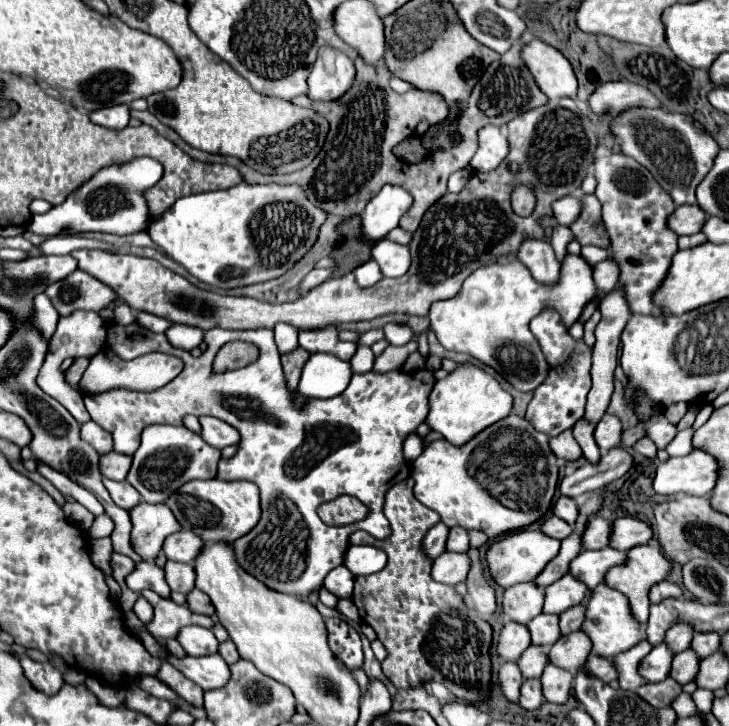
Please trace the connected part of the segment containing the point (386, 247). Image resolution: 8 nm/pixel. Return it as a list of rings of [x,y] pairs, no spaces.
[[[386,239],[372,247],[372,259],[380,265],[384,277],[402,277],[410,267],[408,245],[398,245]]]

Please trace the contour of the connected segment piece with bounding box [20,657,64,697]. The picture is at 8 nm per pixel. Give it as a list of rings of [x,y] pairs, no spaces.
[[[22,657],[20,665],[24,671],[24,677],[32,683],[32,687],[36,691],[42,691],[48,697],[52,697],[54,693],[58,693],[62,689],[62,685],[64,685],[62,671],[58,671],[50,663],[36,663],[28,657]]]

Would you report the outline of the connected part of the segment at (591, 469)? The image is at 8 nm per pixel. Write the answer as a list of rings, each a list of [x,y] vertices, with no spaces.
[[[614,447],[612,451],[604,453],[598,463],[586,463],[578,467],[572,475],[564,477],[560,483],[560,493],[566,497],[578,497],[590,491],[598,491],[608,483],[622,477],[632,467],[632,457],[624,451]]]

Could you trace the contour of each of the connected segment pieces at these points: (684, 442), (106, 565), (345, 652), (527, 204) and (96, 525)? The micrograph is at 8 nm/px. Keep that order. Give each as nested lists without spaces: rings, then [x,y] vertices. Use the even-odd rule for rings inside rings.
[[[684,429],[684,431],[678,431],[676,437],[668,443],[666,447],[666,453],[670,457],[680,457],[680,455],[688,455],[694,447],[692,447],[692,429]]]
[[[92,539],[92,563],[98,565],[98,569],[102,569],[106,575],[112,577],[112,565],[110,565],[110,557],[112,557],[112,543],[110,539]]]
[[[338,617],[324,619],[326,631],[328,631],[328,645],[330,651],[344,663],[348,669],[358,669],[362,667],[364,655],[362,655],[362,645],[360,645],[360,635],[344,621]]]
[[[516,187],[514,189],[514,193],[511,195],[511,205],[514,213],[526,217],[526,215],[532,213],[534,203],[536,203],[536,197],[528,187]]]
[[[108,515],[96,517],[88,533],[90,533],[90,537],[110,537],[110,533],[112,533],[112,521],[110,521],[110,517]]]

